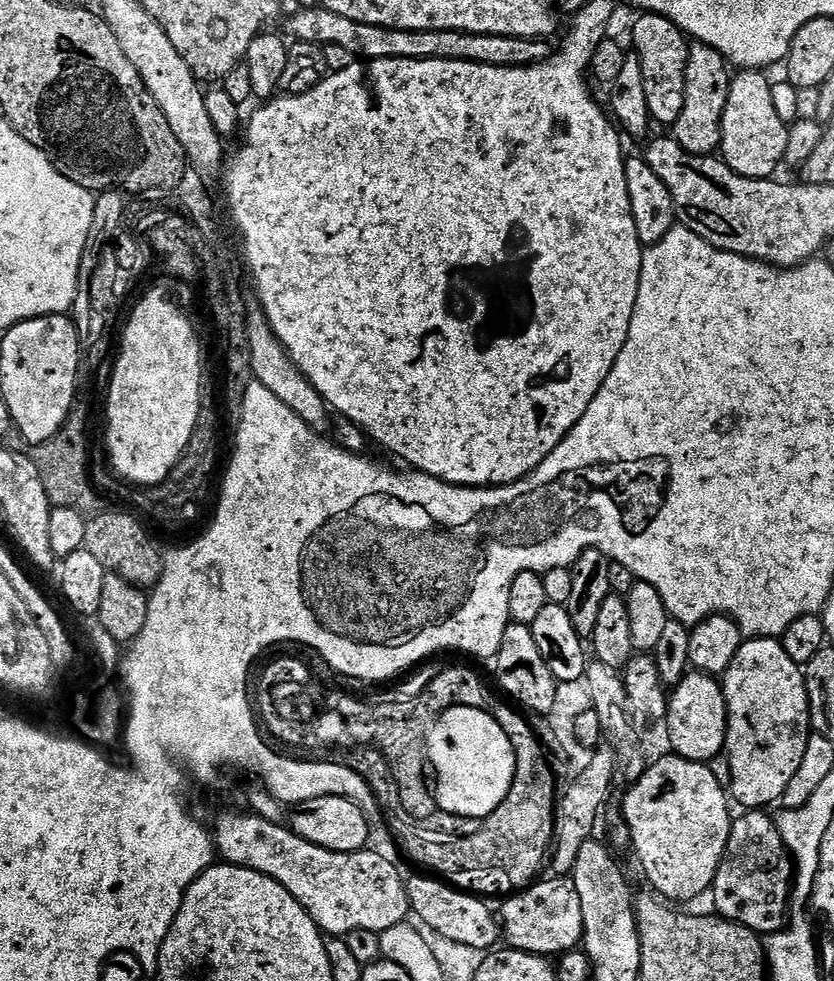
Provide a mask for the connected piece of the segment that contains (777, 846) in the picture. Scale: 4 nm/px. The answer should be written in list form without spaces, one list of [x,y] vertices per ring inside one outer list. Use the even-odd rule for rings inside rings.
[[[748,810],[737,815],[732,822],[730,838],[724,851],[718,874],[710,889],[715,915],[735,924],[746,926],[757,934],[771,934],[784,931],[790,919],[790,901],[794,887],[794,861],[788,847],[784,845],[782,834],[775,819],[764,810]]]

